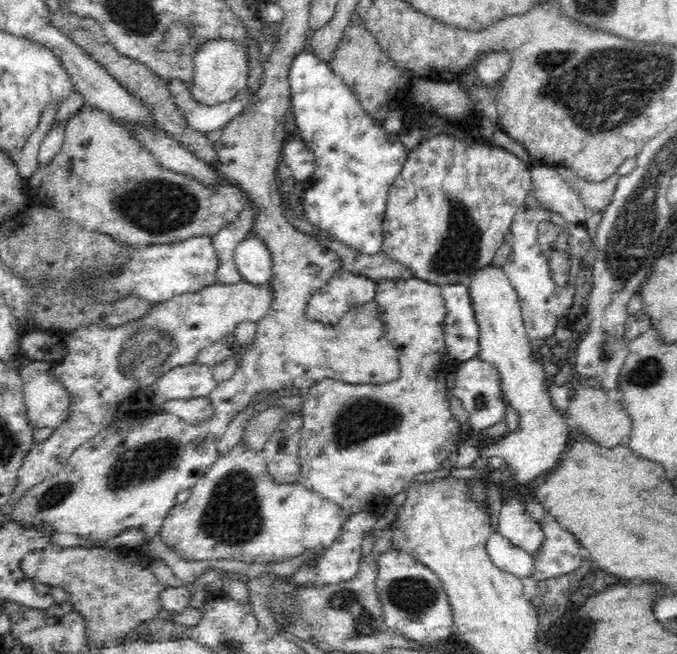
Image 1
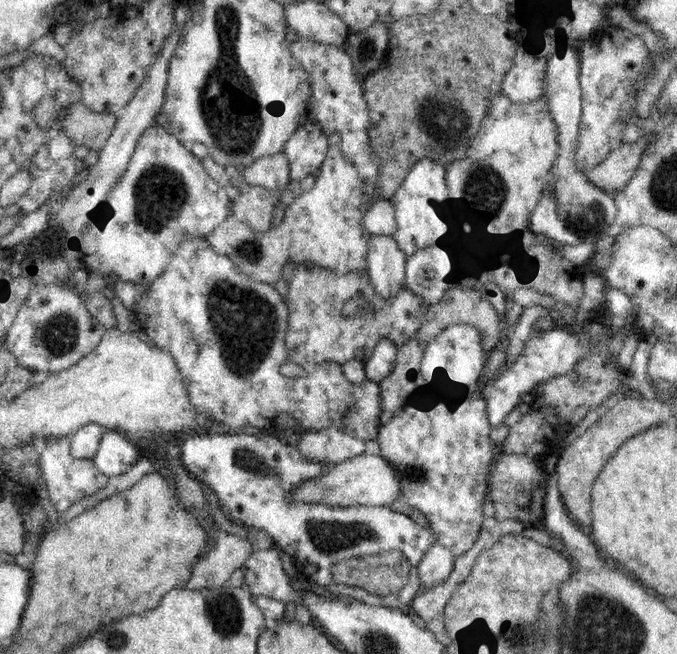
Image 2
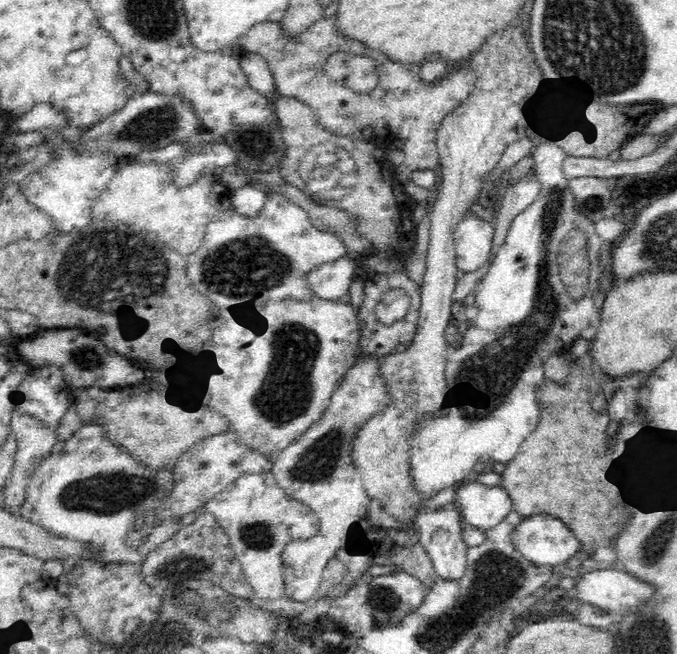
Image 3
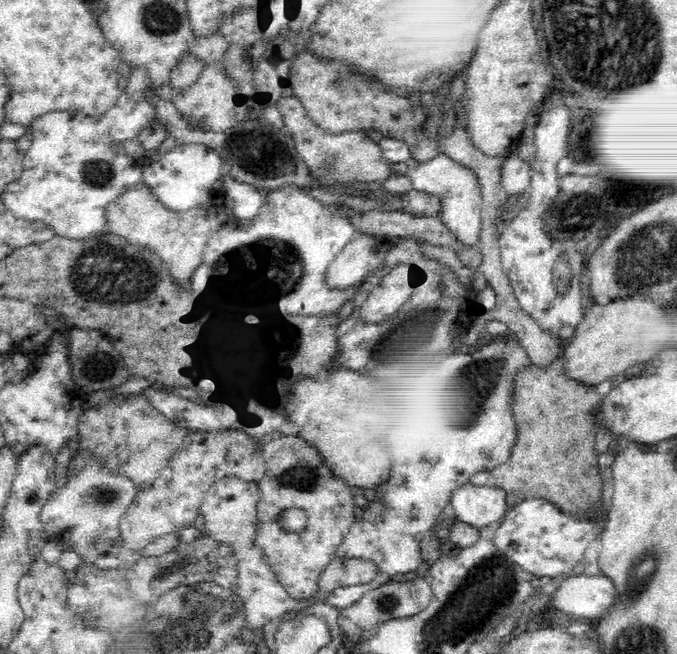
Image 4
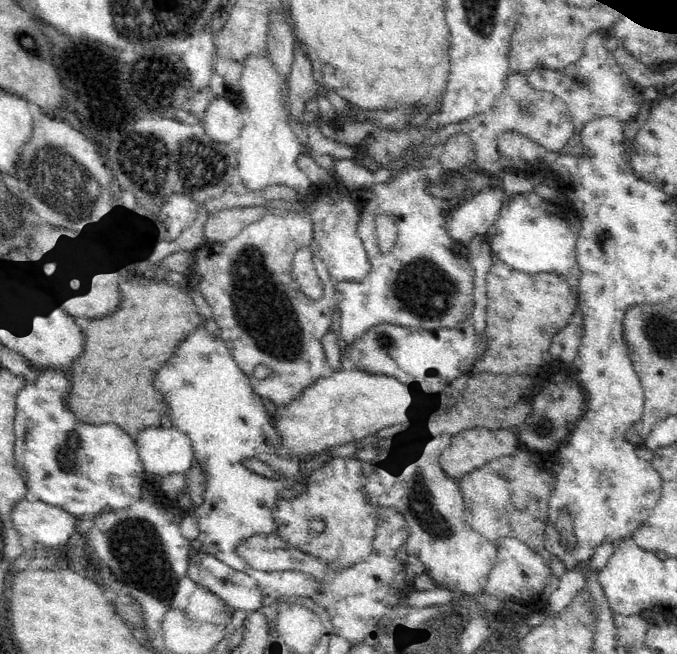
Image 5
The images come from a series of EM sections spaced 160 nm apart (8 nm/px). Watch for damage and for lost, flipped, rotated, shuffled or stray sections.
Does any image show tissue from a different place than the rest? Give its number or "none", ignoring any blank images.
none

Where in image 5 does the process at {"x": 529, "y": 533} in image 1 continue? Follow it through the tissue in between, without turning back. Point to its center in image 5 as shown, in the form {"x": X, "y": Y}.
{"x": 164, "y": 450}

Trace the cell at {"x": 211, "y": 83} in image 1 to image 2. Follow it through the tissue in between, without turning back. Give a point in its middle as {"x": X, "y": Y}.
{"x": 651, "y": 270}

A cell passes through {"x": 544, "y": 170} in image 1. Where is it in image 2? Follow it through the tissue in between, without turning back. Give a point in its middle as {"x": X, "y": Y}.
{"x": 437, "y": 563}

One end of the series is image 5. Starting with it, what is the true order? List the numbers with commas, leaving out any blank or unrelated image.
5, 4, 3, 2, 1

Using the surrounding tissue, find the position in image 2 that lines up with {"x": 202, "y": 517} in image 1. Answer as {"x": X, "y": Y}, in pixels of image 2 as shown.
{"x": 176, "y": 158}

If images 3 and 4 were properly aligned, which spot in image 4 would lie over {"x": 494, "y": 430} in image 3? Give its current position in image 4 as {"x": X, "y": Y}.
{"x": 492, "y": 435}

